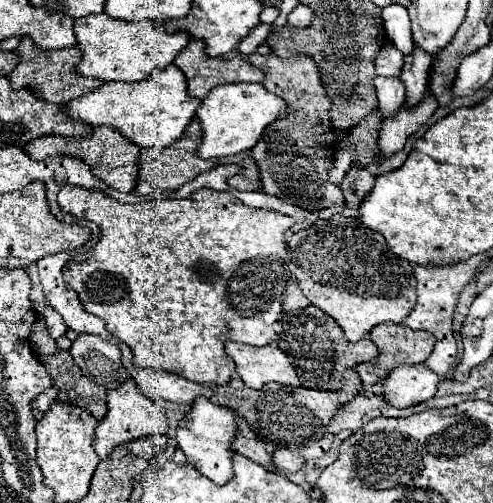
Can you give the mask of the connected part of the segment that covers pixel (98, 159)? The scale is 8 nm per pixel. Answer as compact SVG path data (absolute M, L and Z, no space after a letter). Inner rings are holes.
M94 127L88 137L78 137L78 139L62 139L58 135L38 137L34 141L26 143L24 151L34 161L44 161L46 157L52 157L52 155L76 157L76 159L84 161L86 165L90 165L96 179L100 179L108 187L122 191L122 193L130 193L130 187L134 187L136 177L138 177L138 151L140 151L140 147L132 145L128 139L124 139L112 127Z

